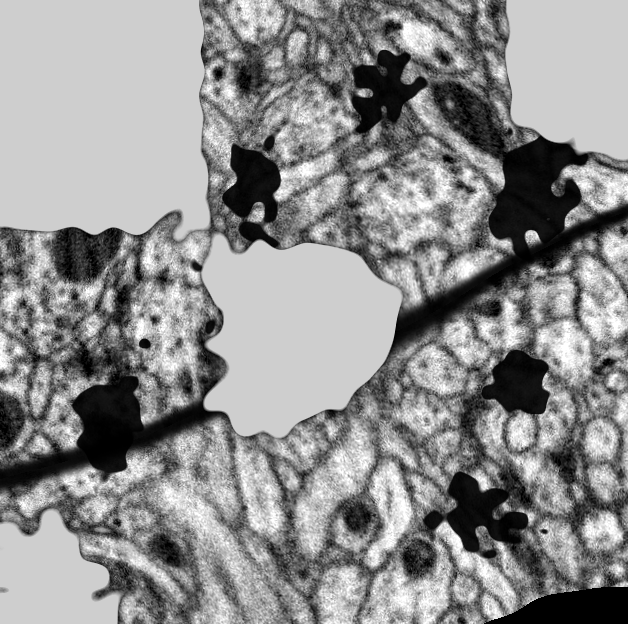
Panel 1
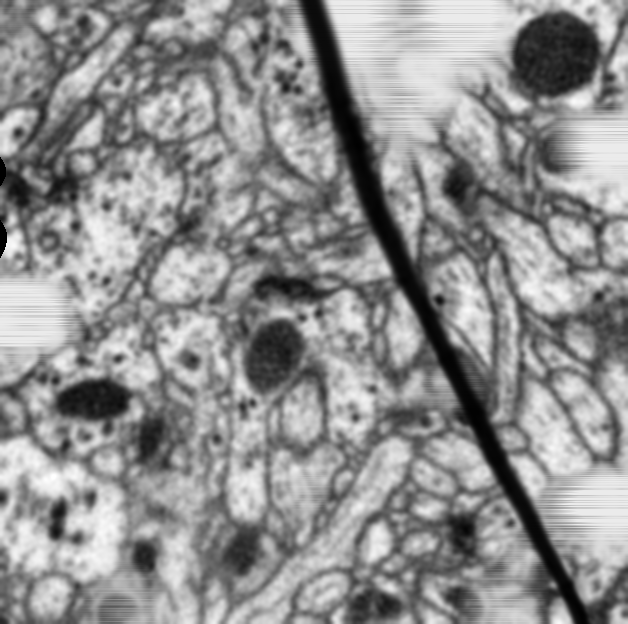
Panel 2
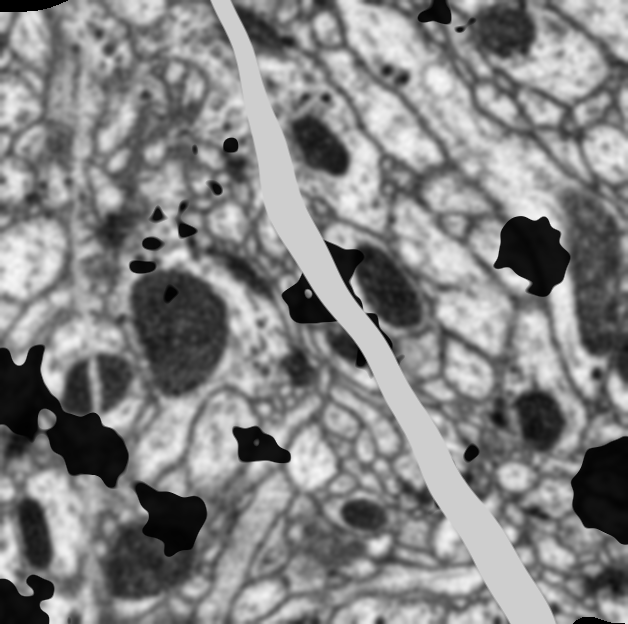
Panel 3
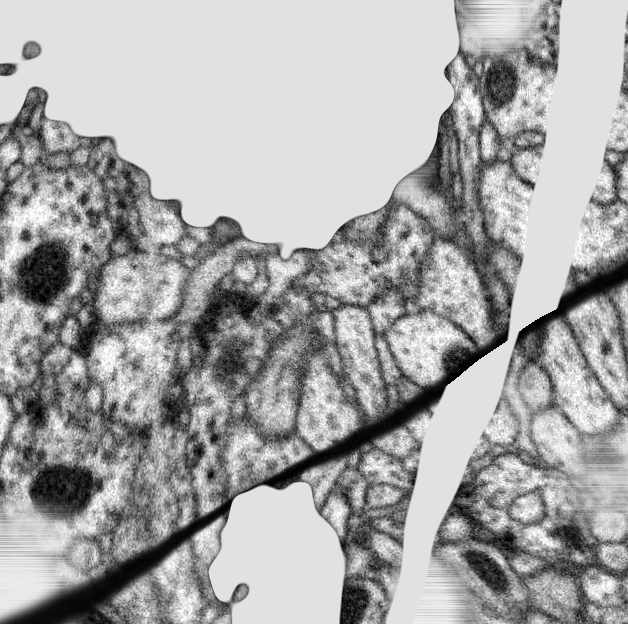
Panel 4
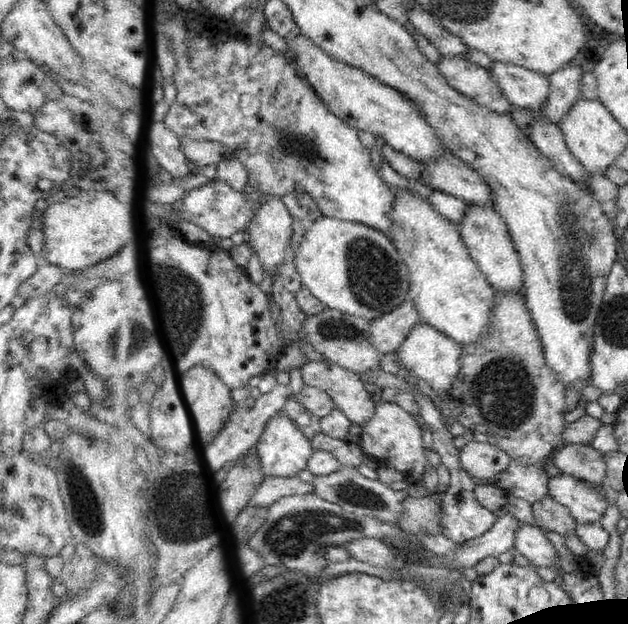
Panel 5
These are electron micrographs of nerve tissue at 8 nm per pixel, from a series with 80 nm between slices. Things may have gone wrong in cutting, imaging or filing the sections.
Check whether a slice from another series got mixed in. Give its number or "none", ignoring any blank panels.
none

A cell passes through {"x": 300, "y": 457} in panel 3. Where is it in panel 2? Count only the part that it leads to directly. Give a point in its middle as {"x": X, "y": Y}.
{"x": 381, "y": 539}

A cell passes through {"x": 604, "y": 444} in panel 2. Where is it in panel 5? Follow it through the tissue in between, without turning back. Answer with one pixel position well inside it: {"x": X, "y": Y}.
{"x": 486, "y": 231}

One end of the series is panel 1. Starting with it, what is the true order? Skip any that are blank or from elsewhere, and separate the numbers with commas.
1, 4, 2, 5, 3

